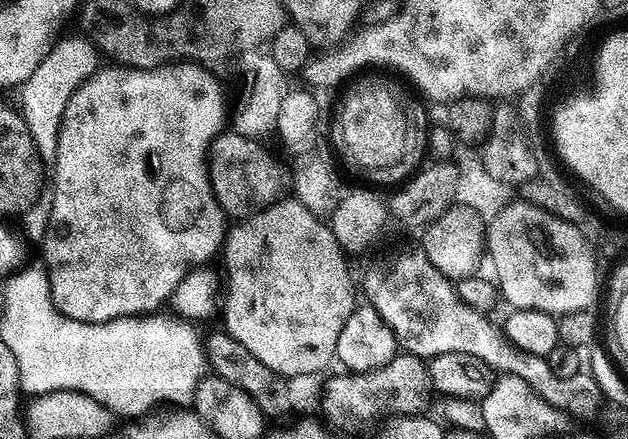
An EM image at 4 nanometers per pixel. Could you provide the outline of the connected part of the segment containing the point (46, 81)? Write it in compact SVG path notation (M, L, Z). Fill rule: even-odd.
M55 42L44 57L44 61L36 65L36 71L32 73L32 77L28 77L28 81L22 84L20 110L26 119L28 129L32 133L32 141L42 160L54 161L56 159L65 109L74 92L90 79L99 70L99 67L100 55L90 55L86 47L70 47L70 51L66 51L66 47L59 47Z

